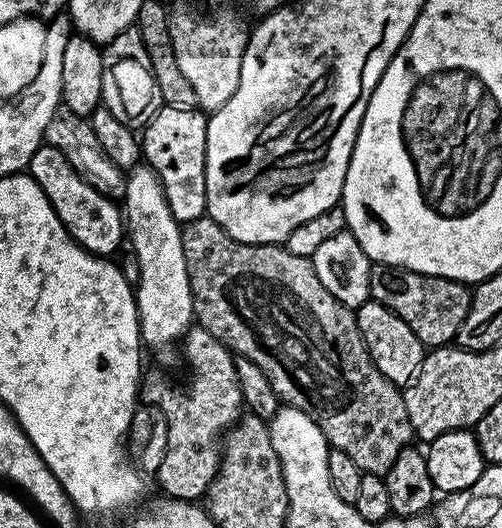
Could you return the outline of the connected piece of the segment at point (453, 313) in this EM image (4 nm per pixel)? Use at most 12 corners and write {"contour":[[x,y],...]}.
{"contour":[[370,265],[370,299],[427,349],[468,318],[461,280]]}

